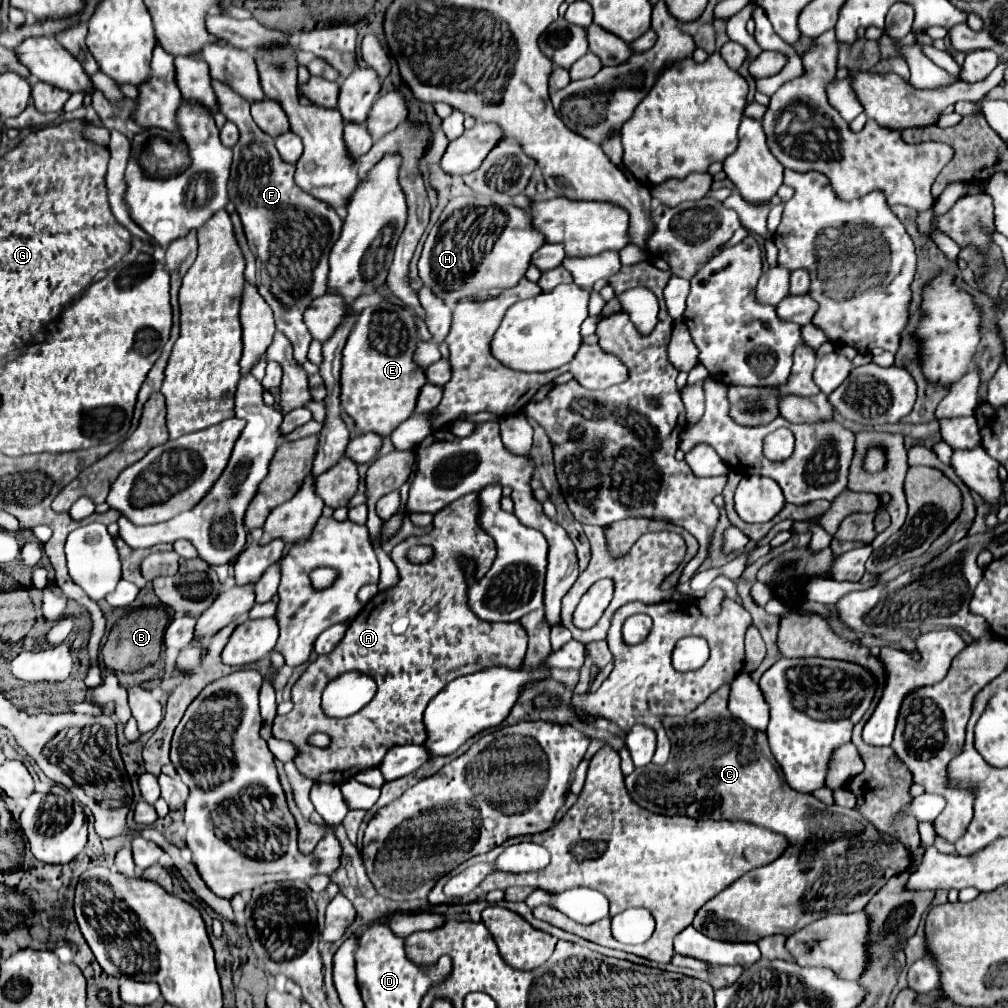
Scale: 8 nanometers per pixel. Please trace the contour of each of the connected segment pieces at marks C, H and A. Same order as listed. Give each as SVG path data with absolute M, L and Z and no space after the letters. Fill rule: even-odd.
M722 686L720 690L710 694L708 700L686 718L664 716L662 724L664 728L668 728L667 734L672 740L670 760L664 766L654 766L654 764L642 766L640 770L634 770L626 778L626 788L630 798L650 812L660 812L666 816L688 814L698 818L750 822L768 828L772 832L784 834L788 840L788 848L782 852L780 858L740 876L736 882L732 882L712 900L708 900L696 912L692 926L704 936L714 940L758 942L762 936L768 934L790 936L796 930L822 918L822 914L828 910L836 910L840 914L860 912L866 906L866 902L872 898L872 894L876 894L876 890L880 890L880 886L888 882L888 878L908 868L908 862L912 860L908 850L904 850L904 846L900 846L900 842L890 834L880 834L870 826L864 826L860 834L842 830L838 836L834 832L820 836L818 818L836 818L836 814L832 816L822 802L818 802L810 794L800 794L792 790L784 782L784 776L780 774L780 766L776 766L776 760L768 750L766 734L744 726L744 722L736 722L736 718L728 714L726 708L728 690L730 686Z
M456 196L442 210L438 222L428 232L422 256L418 260L418 272L424 286L428 286L446 304L456 304L462 298L482 296L492 288L506 290L524 278L530 266L532 254L544 244L544 236L528 226L528 214L510 204L496 204L486 196Z
M468 494L468 498L458 498L456 502L448 504L440 512L436 512L434 530L430 534L412 536L412 538L404 540L402 544L398 544L390 552L390 558L400 572L400 582L390 590L378 592L362 608L362 612L348 624L348 630L346 630L344 638L340 640L340 644L330 654L318 656L294 684L294 688L292 688L294 708L290 714L274 718L272 734L274 734L274 738L286 740L296 746L298 754L294 756L294 764L302 776L310 778L312 782L344 784L358 770L376 768L382 762L388 746L392 746L392 744L422 744L424 742L424 724L422 724L424 708L454 678L480 672L482 666L486 666L486 664L508 666L514 670L522 666L528 636L526 636L524 628L520 626L520 622L484 622L470 612L468 602L466 602L468 582L466 582L464 568L458 558L468 556L476 562L476 572L474 572L476 578L482 578L490 570L490 566L496 558L496 546L494 546L492 538L488 538L488 534L484 534L484 530L480 530L480 526L476 522L478 508L474 506L474 502L476 502L476 494ZM418 544L432 546L434 556L430 562L412 564L408 560L408 556L406 556L408 550ZM352 670L370 674L378 684L378 692L372 698L372 702L366 704L360 712L356 712L348 718L342 718L342 720L328 718L320 708L322 690L332 678L336 678L342 672L352 672ZM316 732L328 734L330 746L318 748L318 746L308 744L308 738Z

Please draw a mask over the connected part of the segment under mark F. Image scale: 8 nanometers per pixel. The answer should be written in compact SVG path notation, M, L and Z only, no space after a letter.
M216 80L214 90L220 112L240 130L240 140L234 146L228 196L242 220L248 246L256 254L258 290L274 312L276 330L292 342L294 358L302 366L312 340L302 322L302 312L312 298L328 290L328 254L340 238L342 220L332 206L312 198L294 182L294 164L286 164L274 148L274 138L256 126L250 116L250 102Z

